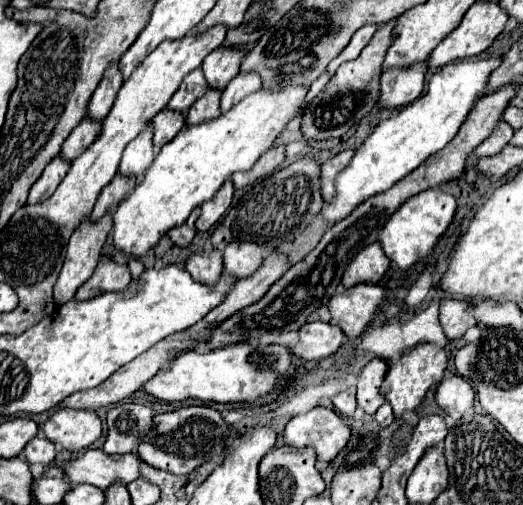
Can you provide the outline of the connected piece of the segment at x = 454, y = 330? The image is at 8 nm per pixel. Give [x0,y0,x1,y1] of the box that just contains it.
[440,298,476,340]

